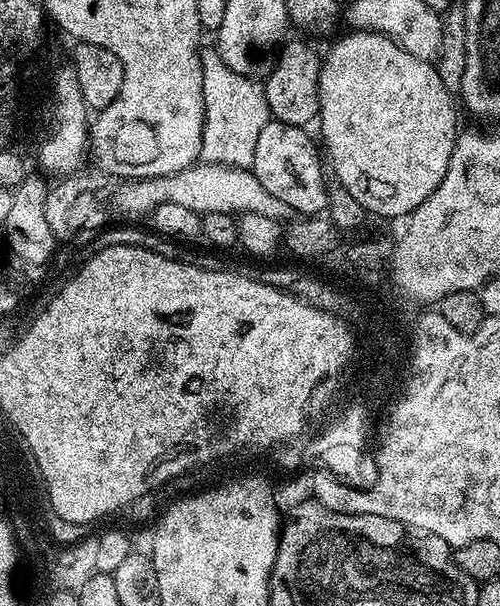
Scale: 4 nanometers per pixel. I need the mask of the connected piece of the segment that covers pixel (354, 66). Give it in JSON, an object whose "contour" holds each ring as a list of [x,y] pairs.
{"contour":[[[350,31],[347,32],[347,37],[342,37],[338,42],[335,43],[334,46],[331,47],[330,50],[327,51],[326,57],[321,58],[322,70],[320,71],[320,103],[318,104],[318,115],[317,120],[319,122],[322,121],[322,141],[321,144],[324,146],[325,156],[328,158],[330,156],[330,161],[334,164],[334,173],[336,176],[337,184],[343,185],[347,191],[349,191],[352,196],[354,196],[360,204],[365,207],[367,214],[373,215],[374,213],[378,217],[402,217],[405,218],[407,215],[413,213],[416,207],[420,207],[420,203],[424,203],[424,199],[428,199],[428,195],[432,195],[432,191],[436,191],[436,187],[440,183],[440,179],[444,179],[444,171],[448,171],[448,163],[452,159],[452,151],[454,150],[454,144],[456,143],[456,139],[458,138],[458,134],[460,132],[460,126],[458,126],[458,113],[454,110],[455,103],[452,100],[452,96],[445,89],[443,80],[440,79],[440,75],[438,74],[437,68],[431,62],[425,61],[424,59],[418,59],[414,55],[410,55],[408,51],[404,49],[404,47],[395,44],[394,40],[390,37],[386,37],[382,33],[373,33],[373,32],[359,32],[359,31]]]}

